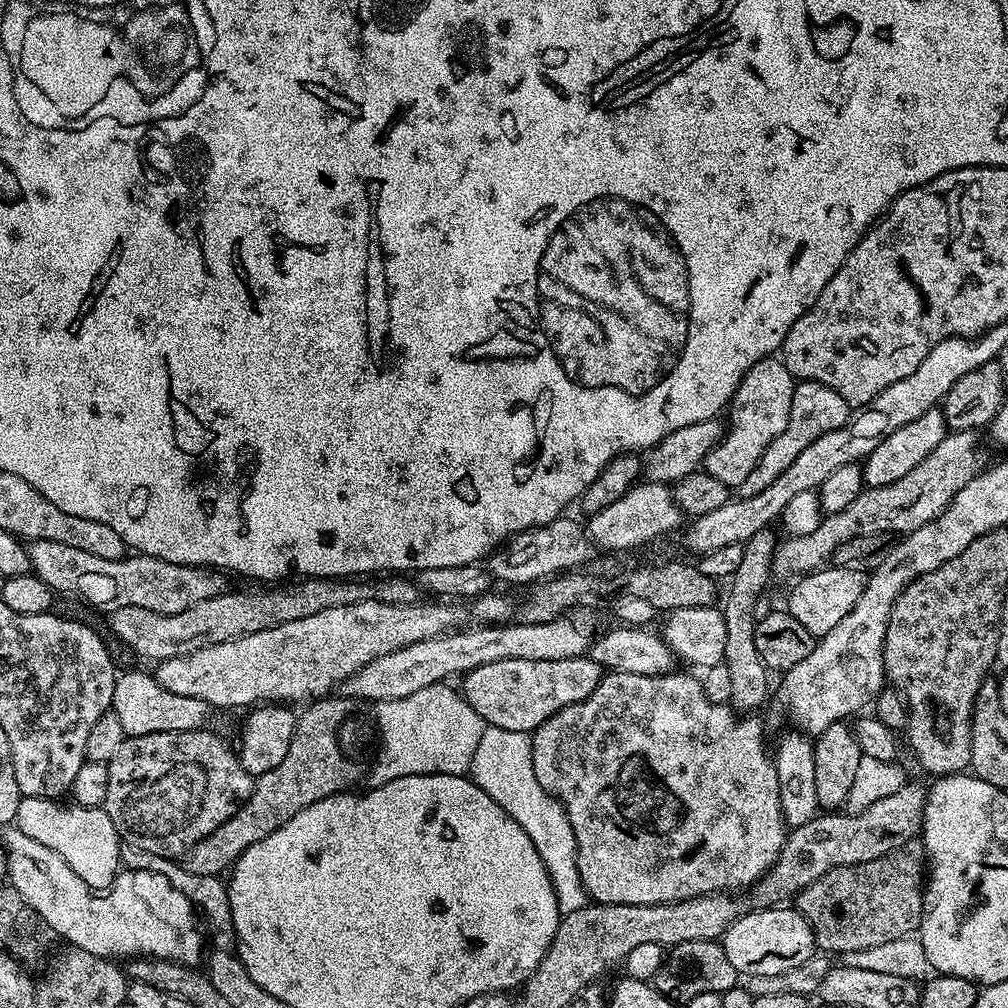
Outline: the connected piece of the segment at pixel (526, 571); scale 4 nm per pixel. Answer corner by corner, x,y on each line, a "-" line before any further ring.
559,516
557,520
505,540
486,560
486,567
491,572
493,581
505,580
508,584
532,586
537,582
551,580
553,576
591,565
588,563
598,555
598,549
582,527
581,521
579,524
578,521
571,520
570,516

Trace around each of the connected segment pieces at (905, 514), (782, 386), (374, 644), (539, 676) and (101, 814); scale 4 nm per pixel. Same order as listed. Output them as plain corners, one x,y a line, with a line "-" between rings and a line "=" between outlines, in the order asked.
949,431
948,435
942,438
942,442
938,442
938,446
934,446
934,450
930,450
930,454
926,454
926,458
922,462
918,462
918,466
914,466
914,470
910,470
910,474
906,474
906,478
898,478
898,482
890,482
890,486
865,487
864,491
858,494
858,498
854,498
854,502
850,502
850,506
846,506
846,510
838,510
825,515
812,534
785,539
785,544
783,541
777,547
776,554
772,559
773,577
776,580
789,579
788,581
791,581
793,578
799,578
818,568
825,567
831,561
834,550
838,550
838,546
842,546
842,542
846,542
850,538
869,536
879,532
907,534
918,530
918,526
926,526
926,522
930,522
938,514
942,514
942,510
952,501
954,494
958,494
958,490
962,490
962,486
966,486
966,482
970,482
975,478
977,472
981,471
982,463
980,464
980,452
976,449
976,436
975,431
=
770,355
754,362
732,395
731,405
726,412
726,431
723,438
706,454
703,471
718,478
718,482
725,484
729,490
739,489
740,484
746,482
750,470
758,466
758,458
766,454
766,446
770,446
770,442
774,442
774,438
786,430
796,385
797,381
791,370
784,365
783,359
=
374,599
328,607
270,630
211,644
190,655
159,661
154,675
163,689
183,697
201,698
213,709
248,708
265,702
310,702
329,695
368,662
414,642
445,635
459,625
457,623
462,618
460,607
429,601
398,605
=
588,654
561,660
510,658
463,673
462,695
474,706
485,725
531,734
546,718
558,714
558,710
574,706
574,702
582,702
582,698
594,694
601,675
602,667
=
21,796
18,802
18,814
16,815
15,827
26,834
26,838
34,838
42,842
42,846
50,846
54,854
62,854
66,858
66,866
86,882
93,890
103,890
113,887
117,882
116,871
121,871
120,845
122,843
120,835
114,830
114,822
110,822
110,814
106,814
103,808
81,808
71,806
72,808
59,808
56,800
47,800
37,796

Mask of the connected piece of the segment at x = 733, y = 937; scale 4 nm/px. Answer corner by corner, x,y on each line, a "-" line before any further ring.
773,906
745,911
744,915
727,928
722,937
726,958
741,977
758,974
782,974
802,966
817,951
812,927
801,912
792,906

